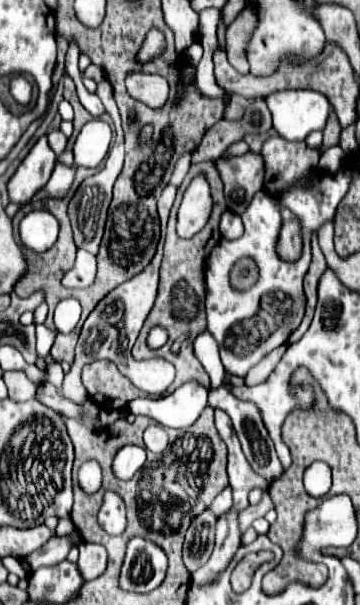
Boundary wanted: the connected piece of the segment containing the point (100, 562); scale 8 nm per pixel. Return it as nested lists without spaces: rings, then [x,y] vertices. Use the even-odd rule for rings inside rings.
[[[80,542],[78,544],[80,558],[78,558],[78,568],[84,572],[84,580],[94,580],[106,570],[108,562],[108,552],[102,544],[92,544],[92,542]]]

